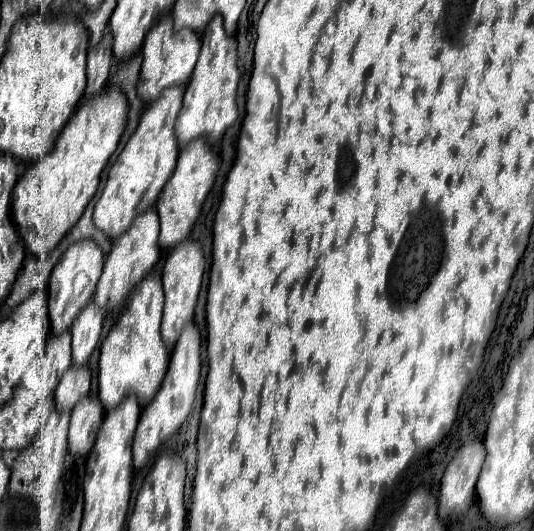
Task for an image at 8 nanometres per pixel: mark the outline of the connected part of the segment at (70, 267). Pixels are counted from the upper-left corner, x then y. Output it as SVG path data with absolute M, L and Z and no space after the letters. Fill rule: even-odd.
M80 240L62 254L62 258L52 270L48 284L48 310L50 310L52 334L66 332L74 322L74 318L78 316L78 312L90 302L96 290L96 282L102 274L102 266L104 266L104 254L94 240Z

